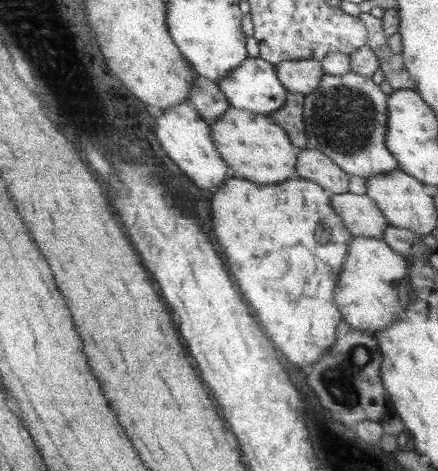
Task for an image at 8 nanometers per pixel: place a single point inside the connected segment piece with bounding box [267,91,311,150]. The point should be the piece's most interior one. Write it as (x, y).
(290, 116)

